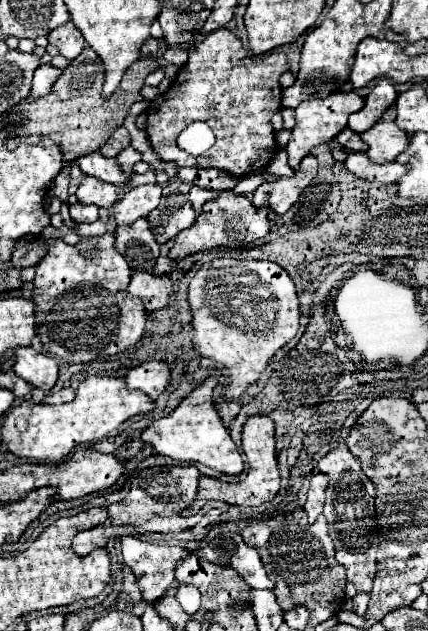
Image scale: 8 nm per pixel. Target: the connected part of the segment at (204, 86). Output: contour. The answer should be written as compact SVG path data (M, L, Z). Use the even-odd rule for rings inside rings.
M225 27L211 31L201 43L189 47L189 59L179 67L171 89L147 107L147 137L153 153L161 161L177 161L179 167L215 167L235 177L261 171L277 153L271 115L281 109L279 77L287 71L285 63L281 53L255 59L245 55L241 41ZM191 121L205 121L217 139L201 157L193 157L177 145L179 133Z

